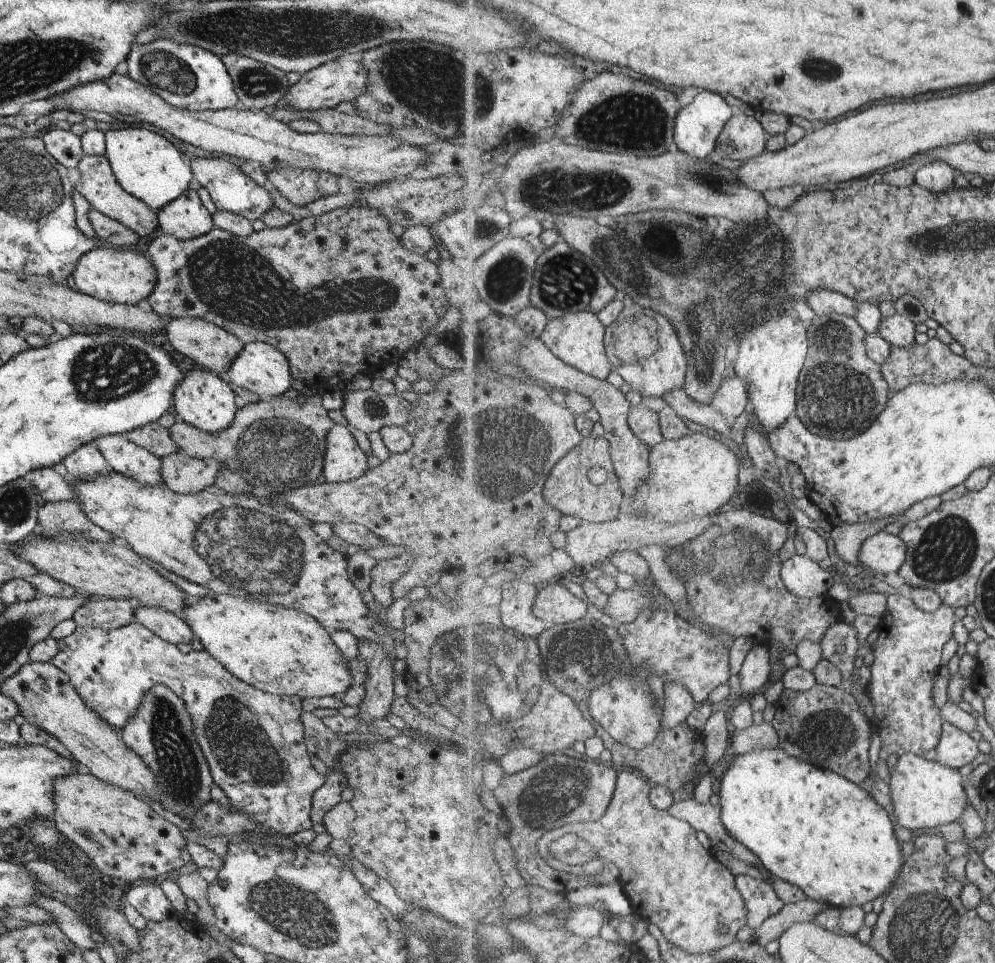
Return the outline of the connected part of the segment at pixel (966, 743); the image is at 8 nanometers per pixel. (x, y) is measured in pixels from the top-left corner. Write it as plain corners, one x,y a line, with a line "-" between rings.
944,721
944,734
935,749
937,761
951,768
963,768
979,756
977,735
961,730
957,725

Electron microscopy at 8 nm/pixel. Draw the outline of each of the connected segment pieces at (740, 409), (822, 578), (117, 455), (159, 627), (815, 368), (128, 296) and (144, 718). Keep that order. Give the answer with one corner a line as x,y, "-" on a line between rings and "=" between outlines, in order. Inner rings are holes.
733,376
722,382
722,385
709,405
714,410
733,420
750,410
750,394
748,384
741,377
=
795,553
783,563
782,579
785,586
797,597
813,598
825,595
838,577
807,554
=
112,434
95,437
93,442
111,470
122,475
125,474
127,478
132,478
144,485
161,484
160,459
147,452
143,447
127,441
124,435
=
138,606
134,609
134,618
135,622
150,630
155,636
174,645
179,642
189,644
195,638
182,616
178,618
175,614
157,607
=
839,313
816,316
808,329
809,352
808,358
801,373
799,382
799,404
797,404
796,414
807,425
809,430
822,437
832,439
850,439
859,436
865,430
869,430
871,425
877,420
881,411
890,399
891,390
889,383
885,380
882,368
877,361
868,355
866,347
866,330
856,321
855,317
845,316
-
811,390
813,390
813,420
811,420
-
827,410
829,422
827,422
=
93,247
82,254
72,272
75,290
92,296
100,301
137,305
147,298
156,283
156,268
150,263
146,254
134,248
=
162,684
151,686
147,692
144,692
134,713
125,721
122,729
118,732
126,747
133,749
133,752
141,757
145,766
153,773
157,786
160,788
159,804
163,808
178,815
181,819
189,820
204,802
211,800
209,788
213,784
213,779
210,770
207,768
205,757
195,740
193,725
185,705
170,688

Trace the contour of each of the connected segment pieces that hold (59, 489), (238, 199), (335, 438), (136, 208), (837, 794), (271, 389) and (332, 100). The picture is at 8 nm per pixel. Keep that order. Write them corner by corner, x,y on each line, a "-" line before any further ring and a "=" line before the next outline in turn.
51,467
35,469
29,472
30,483
37,490
40,502
67,502
75,498
72,486
67,477
55,473
=
193,157
187,160
192,177
199,182
209,195
216,210
229,211
236,215
244,216
253,222
256,218
273,206
273,202
265,189
253,182
239,167
219,157
200,158
=
334,424
326,435
321,479
342,483
359,478
367,471
365,454
355,443
348,427
=
104,154
99,156
83,155
76,167
79,172
79,182
75,183
73,190
77,191
89,203
91,209
122,224
123,227
134,232
138,238
153,234
153,230
158,226
156,211
151,210
141,200
127,194
119,186
=
775,747
768,749
755,749
747,754
738,755
730,767
726,770
724,777
720,782
720,791
718,793
721,800
721,816
723,824
727,827
729,834
736,838
741,844
744,844
752,850
759,858
762,864
777,878
781,878
802,888
809,898
825,902
825,904
841,909
845,907
863,906
865,902
875,900
881,894
887,894
887,890
891,890
891,884
897,882
903,868
903,852
901,852
901,844
895,836
895,828
887,810
872,798
853,781
841,776
838,772
818,767
809,761
801,760
796,756
790,755
784,748
=
259,341
244,344
223,377
226,382
232,382
264,399
278,397
291,386
291,375
285,356
270,344
=
356,57
334,59
301,74
300,79
288,88
285,97
289,107
299,110
337,108
339,102
352,102
364,93
368,86
367,75
366,68
359,64

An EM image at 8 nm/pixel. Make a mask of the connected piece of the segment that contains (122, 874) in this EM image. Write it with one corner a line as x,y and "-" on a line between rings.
81,771
56,778
52,789
54,828
80,848
101,874
131,883
157,878
189,862
181,831
133,793

